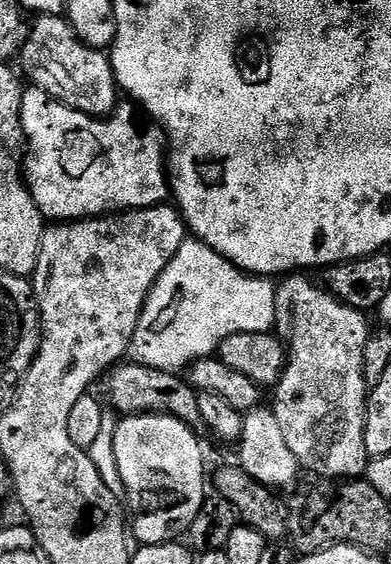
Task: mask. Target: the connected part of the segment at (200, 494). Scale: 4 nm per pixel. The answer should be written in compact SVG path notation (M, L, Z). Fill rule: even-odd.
M129 415L117 422L116 432L114 433L114 457L118 461L118 473L122 473L126 503L127 499L129 503L127 503L127 506L130 508L130 532L141 545L146 543L170 543L179 540L181 538L180 534L183 536L190 531L191 523L203 509L206 500L206 493L204 493L204 451L200 448L199 437L192 431L195 430L189 424L169 415Z

